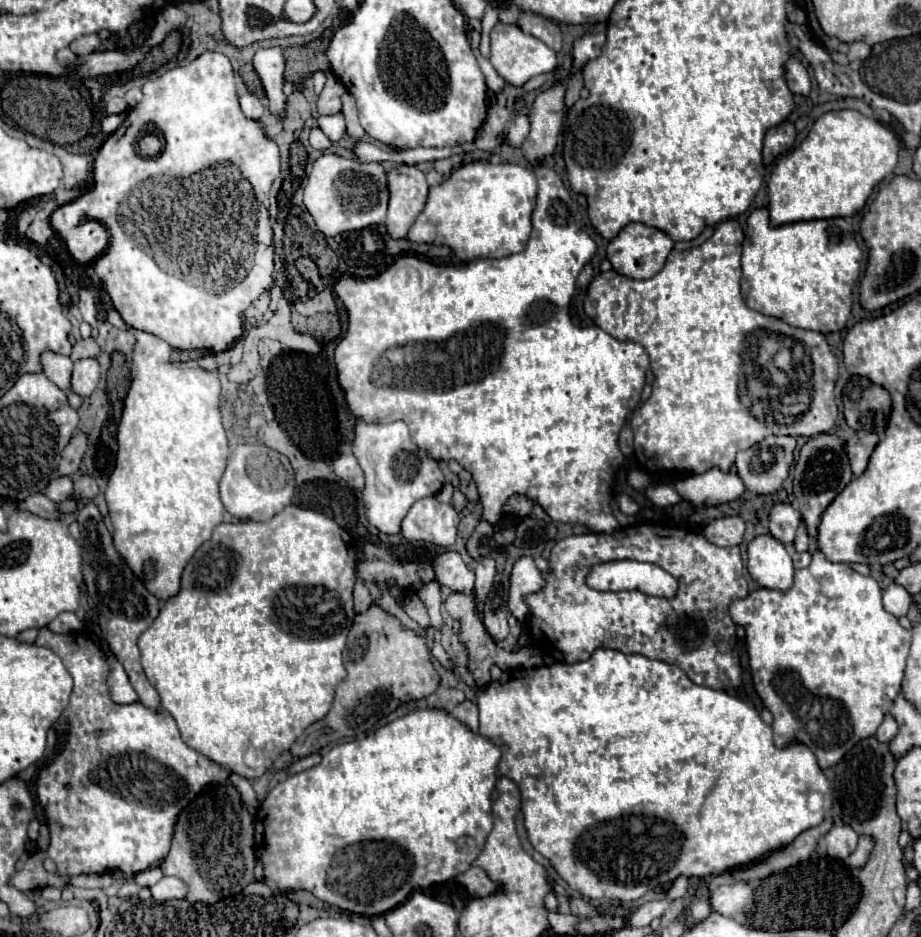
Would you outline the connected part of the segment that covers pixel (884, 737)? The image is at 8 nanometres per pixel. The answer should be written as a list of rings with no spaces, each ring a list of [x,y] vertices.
[[[886,714],[883,722],[878,727],[876,738],[878,741],[888,743],[898,732],[898,725],[892,716]]]

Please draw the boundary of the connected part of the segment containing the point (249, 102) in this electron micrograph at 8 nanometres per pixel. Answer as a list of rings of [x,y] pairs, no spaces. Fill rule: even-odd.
[[[246,92],[244,96],[240,96],[240,108],[244,112],[244,116],[248,118],[260,118],[264,114],[264,105],[254,94]]]

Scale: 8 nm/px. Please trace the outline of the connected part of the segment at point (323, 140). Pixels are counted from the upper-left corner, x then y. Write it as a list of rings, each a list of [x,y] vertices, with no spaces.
[[[312,128],[312,132],[310,132],[310,146],[314,148],[314,150],[320,150],[320,152],[324,152],[326,148],[330,148],[330,140],[324,136],[324,132],[320,130],[320,128]]]

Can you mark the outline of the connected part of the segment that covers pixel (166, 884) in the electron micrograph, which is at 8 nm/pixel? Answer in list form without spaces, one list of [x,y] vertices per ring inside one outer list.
[[[164,876],[150,890],[152,890],[154,900],[178,900],[178,898],[184,898],[184,894],[186,894],[184,882],[174,876]]]

